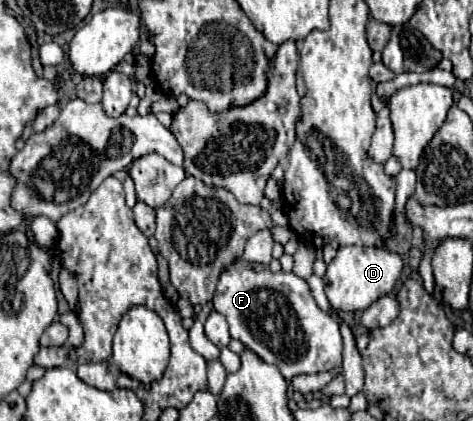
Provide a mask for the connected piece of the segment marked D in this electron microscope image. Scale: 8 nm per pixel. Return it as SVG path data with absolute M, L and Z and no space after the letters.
M341 247L335 255L335 259L327 265L327 273L323 277L325 281L325 295L337 311L363 311L379 297L391 293L401 277L403 271L403 259L385 249L385 247Z

